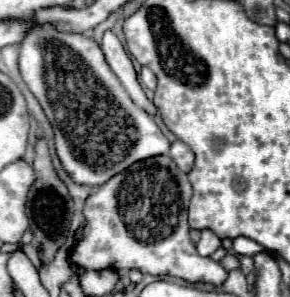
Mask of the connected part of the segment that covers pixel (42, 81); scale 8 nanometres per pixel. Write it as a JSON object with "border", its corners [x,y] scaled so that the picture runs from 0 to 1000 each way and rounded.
{"border":[[[172,81],[110,94],[69,148],[69,242],[186,431],[200,532],[255,613],[345,626],[476,539],[579,519],[586,478],[455,343],[310,121],[200,108]]]}

